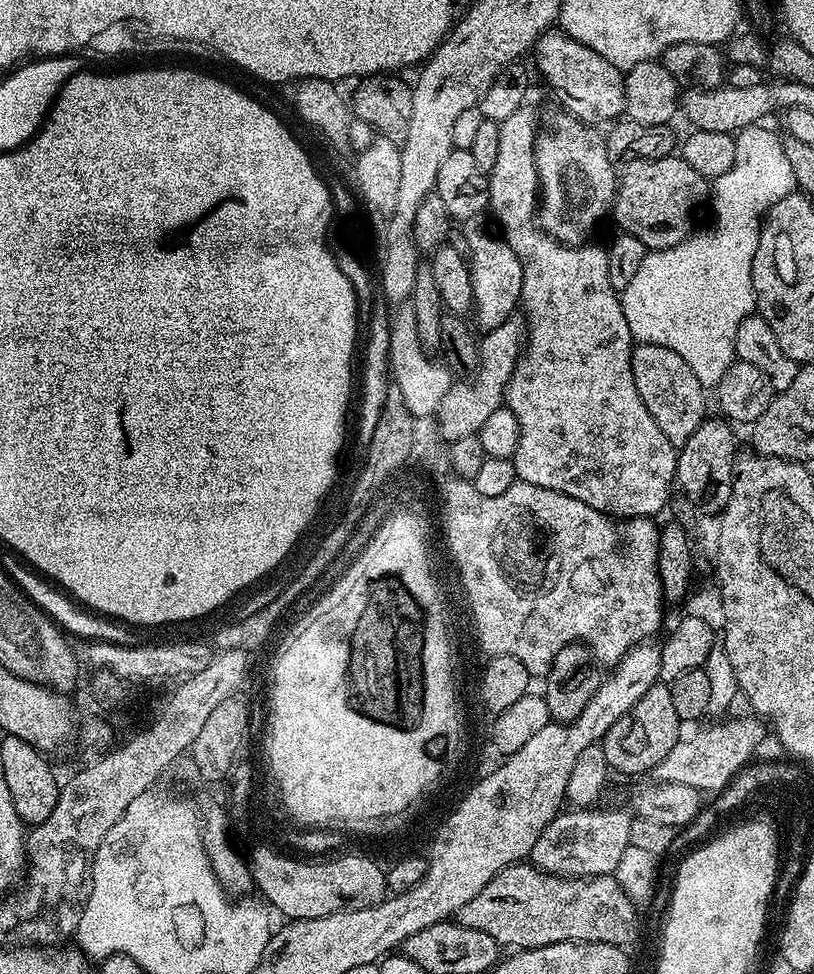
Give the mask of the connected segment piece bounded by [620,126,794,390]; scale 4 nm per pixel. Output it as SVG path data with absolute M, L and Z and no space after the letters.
M753 126L735 133L734 166L730 166L726 174L715 177L710 184L712 225L705 232L693 231L669 248L648 250L634 278L620 292L620 305L626 314L626 326L630 326L633 341L674 350L674 354L682 357L686 366L694 370L694 378L698 378L706 390L715 389L716 384L722 382L722 374L730 370L736 359L734 338L738 334L738 326L746 317L753 315L756 307L752 267L758 250L762 217L774 202L786 198L794 190L792 169L783 153L781 137L764 127Z

